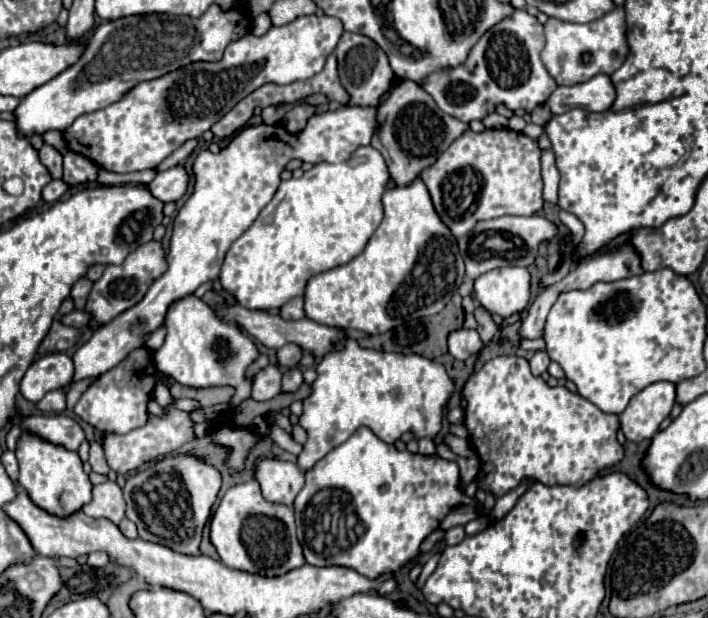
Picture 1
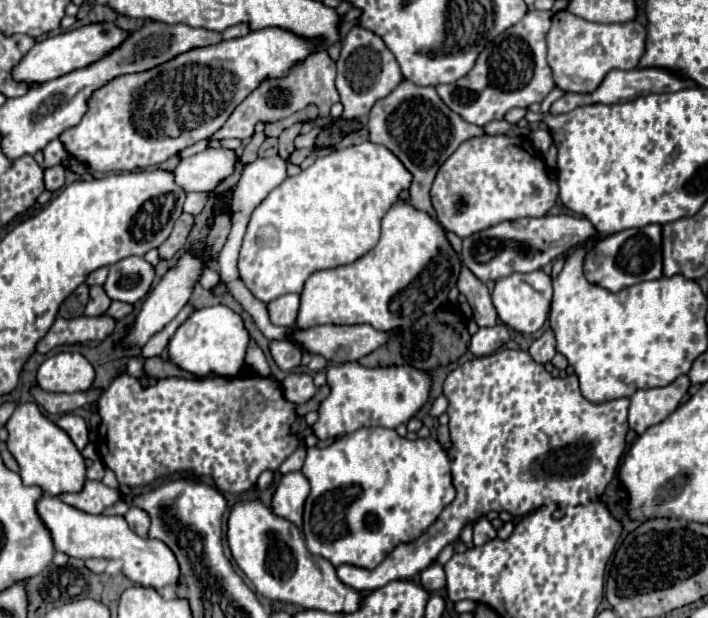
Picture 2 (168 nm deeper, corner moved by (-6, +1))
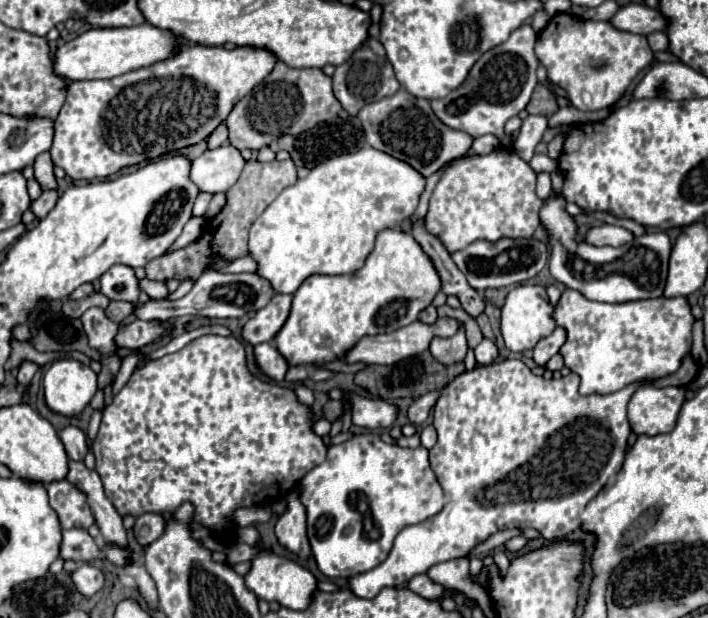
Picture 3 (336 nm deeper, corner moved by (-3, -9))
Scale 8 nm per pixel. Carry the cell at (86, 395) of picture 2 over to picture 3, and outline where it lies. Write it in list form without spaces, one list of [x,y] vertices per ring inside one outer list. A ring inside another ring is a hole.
[[[22,360],[20,362],[20,366],[18,366],[18,382],[20,380],[32,380],[32,376],[36,374],[36,370],[38,370],[38,364],[36,362],[32,362],[32,360]]]

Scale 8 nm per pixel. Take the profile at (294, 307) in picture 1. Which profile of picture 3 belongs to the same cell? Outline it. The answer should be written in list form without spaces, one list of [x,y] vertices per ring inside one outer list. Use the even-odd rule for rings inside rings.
[[[276,294],[264,308],[260,308],[244,324],[242,338],[252,346],[260,342],[272,342],[290,314],[290,304],[292,304],[292,296]]]

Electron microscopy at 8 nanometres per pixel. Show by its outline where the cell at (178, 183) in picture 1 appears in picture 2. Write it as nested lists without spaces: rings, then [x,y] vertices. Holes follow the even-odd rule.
[[[207,148],[191,158],[181,160],[179,166],[173,170],[173,176],[175,184],[185,192],[209,192],[233,174],[233,166],[233,150]]]

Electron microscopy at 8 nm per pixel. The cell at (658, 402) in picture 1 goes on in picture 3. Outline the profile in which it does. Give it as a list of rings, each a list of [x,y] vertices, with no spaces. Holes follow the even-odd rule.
[[[640,386],[628,404],[630,428],[636,434],[648,436],[670,432],[676,426],[676,418],[684,400],[684,388]]]

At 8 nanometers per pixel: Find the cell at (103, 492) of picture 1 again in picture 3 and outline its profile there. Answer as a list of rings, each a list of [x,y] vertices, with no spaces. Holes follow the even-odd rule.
[[[56,480],[56,484],[48,484],[50,506],[58,512],[62,528],[90,528],[94,524],[94,516],[86,502],[86,496],[76,490],[66,480]]]

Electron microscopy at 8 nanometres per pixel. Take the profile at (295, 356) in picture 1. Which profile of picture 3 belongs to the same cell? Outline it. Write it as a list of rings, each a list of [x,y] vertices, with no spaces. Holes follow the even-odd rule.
[[[256,344],[254,346],[254,358],[258,368],[272,380],[282,382],[284,374],[288,372],[288,362],[282,358],[282,354],[274,348],[274,344]]]

